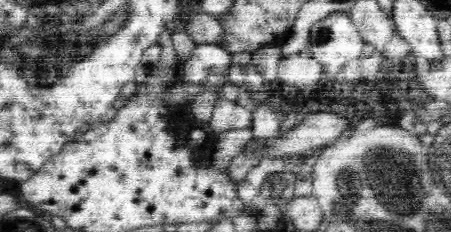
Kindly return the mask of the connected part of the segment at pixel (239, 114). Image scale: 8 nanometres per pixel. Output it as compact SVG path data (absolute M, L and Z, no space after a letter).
M225 98L218 101L211 114L209 127L217 134L222 131L246 129L253 125L253 115L248 109Z

